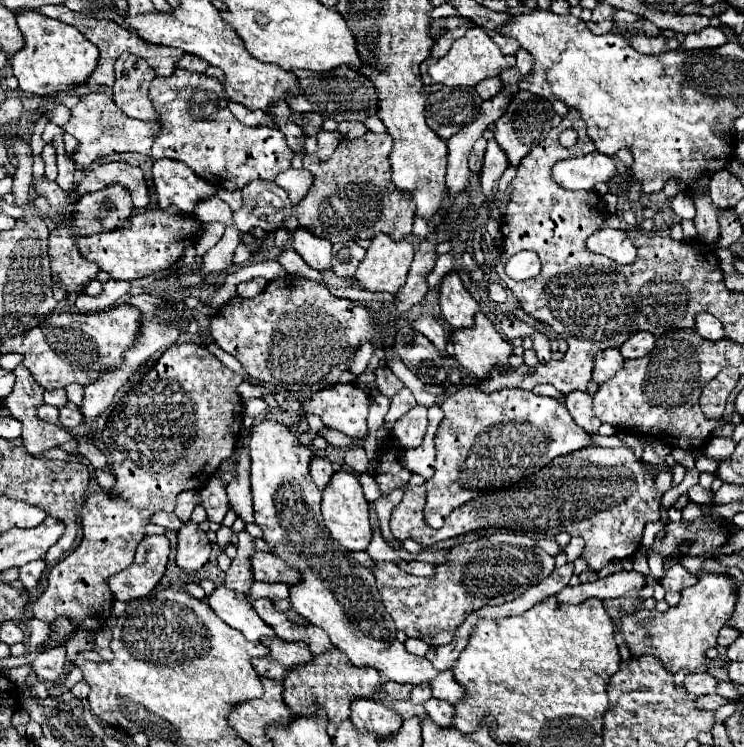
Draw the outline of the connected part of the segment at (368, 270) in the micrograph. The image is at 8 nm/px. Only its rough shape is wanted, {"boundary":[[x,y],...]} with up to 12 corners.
{"boundary":[[378,233],[354,277],[368,291],[398,293],[412,243]]}

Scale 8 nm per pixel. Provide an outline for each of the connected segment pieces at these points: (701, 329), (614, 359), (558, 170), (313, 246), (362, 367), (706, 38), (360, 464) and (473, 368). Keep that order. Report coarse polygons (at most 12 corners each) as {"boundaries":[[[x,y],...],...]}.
{"boundaries":[[[710,313],[696,315],[694,331],[710,341],[724,339],[722,323]],[[606,349],[596,355],[592,379],[606,383],[624,367],[618,349]],[[600,151],[558,161],[552,177],[564,189],[592,189],[616,175]],[[304,227],[292,233],[292,247],[312,269],[330,269],[330,241]],[[362,343],[348,371],[362,375],[376,347]],[[720,27],[686,35],[682,49],[708,49],[726,43]],[[346,449],[346,465],[356,473],[366,473],[366,451]],[[484,313],[456,329],[456,361],[478,381],[510,369],[512,343]]]}

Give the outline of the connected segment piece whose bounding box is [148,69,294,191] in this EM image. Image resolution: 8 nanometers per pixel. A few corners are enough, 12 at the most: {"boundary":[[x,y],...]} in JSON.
{"boundary":[[156,77],[152,159],[216,189],[274,181],[294,153],[276,127],[246,127],[222,83]]}

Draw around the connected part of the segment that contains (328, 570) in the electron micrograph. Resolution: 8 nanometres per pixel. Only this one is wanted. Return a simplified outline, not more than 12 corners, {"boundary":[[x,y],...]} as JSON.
{"boundary":[[276,421],[248,447],[254,519],[302,575],[292,611],[354,665],[466,691],[396,639],[372,571],[326,537],[312,451]]}

